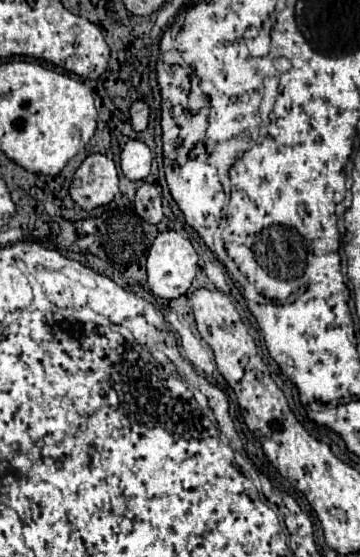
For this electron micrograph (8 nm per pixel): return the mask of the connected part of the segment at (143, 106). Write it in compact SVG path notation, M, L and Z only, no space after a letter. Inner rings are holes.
M135 101L131 105L129 113L131 113L131 127L133 127L133 131L137 131L137 133L145 131L147 125L149 125L149 105L145 101Z

